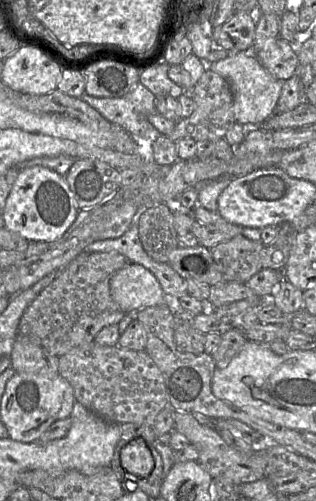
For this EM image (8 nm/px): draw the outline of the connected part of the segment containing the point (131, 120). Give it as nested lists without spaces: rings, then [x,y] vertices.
[[[138,82],[136,86],[123,97],[94,97],[85,93],[80,98],[96,109],[105,119],[123,127],[136,142],[137,153],[149,161],[153,160],[153,143],[161,133],[149,122],[148,117],[157,113],[155,108],[156,95],[141,82]]]

